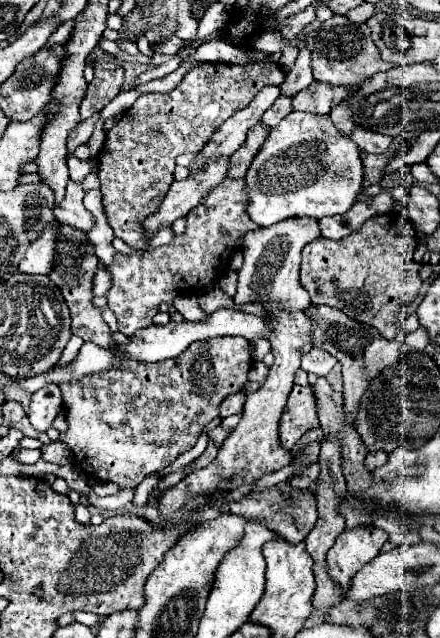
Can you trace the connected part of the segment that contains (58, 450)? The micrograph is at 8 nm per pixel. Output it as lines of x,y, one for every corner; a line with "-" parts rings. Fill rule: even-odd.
50,442
50,444
42,446
40,450
42,450
42,460
46,460
46,462
58,464
58,466
72,462
72,452
64,442

